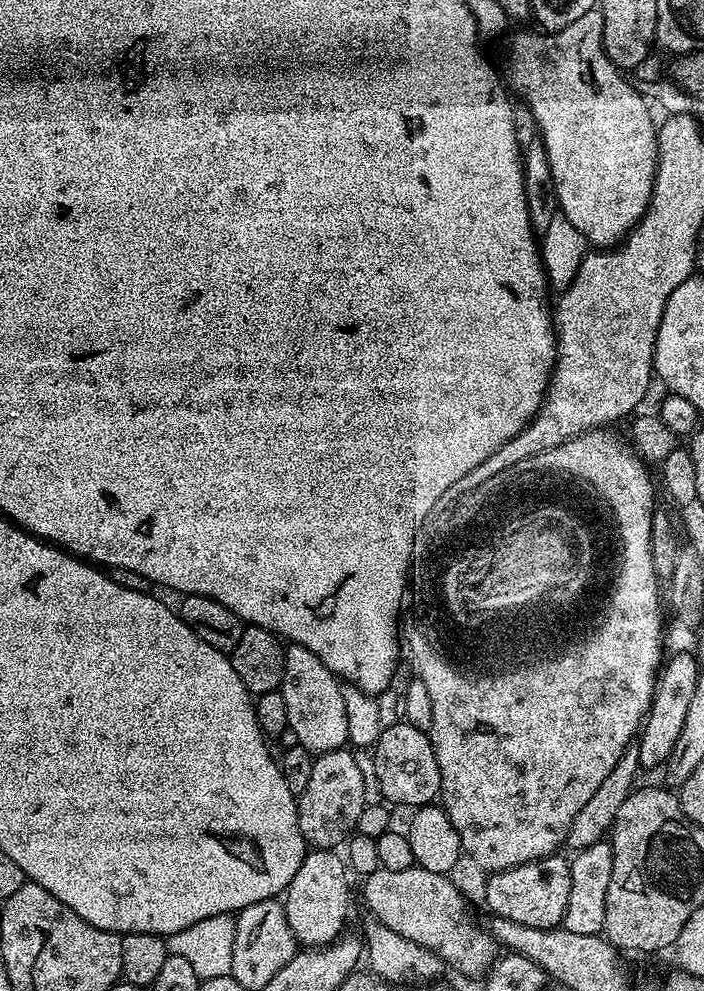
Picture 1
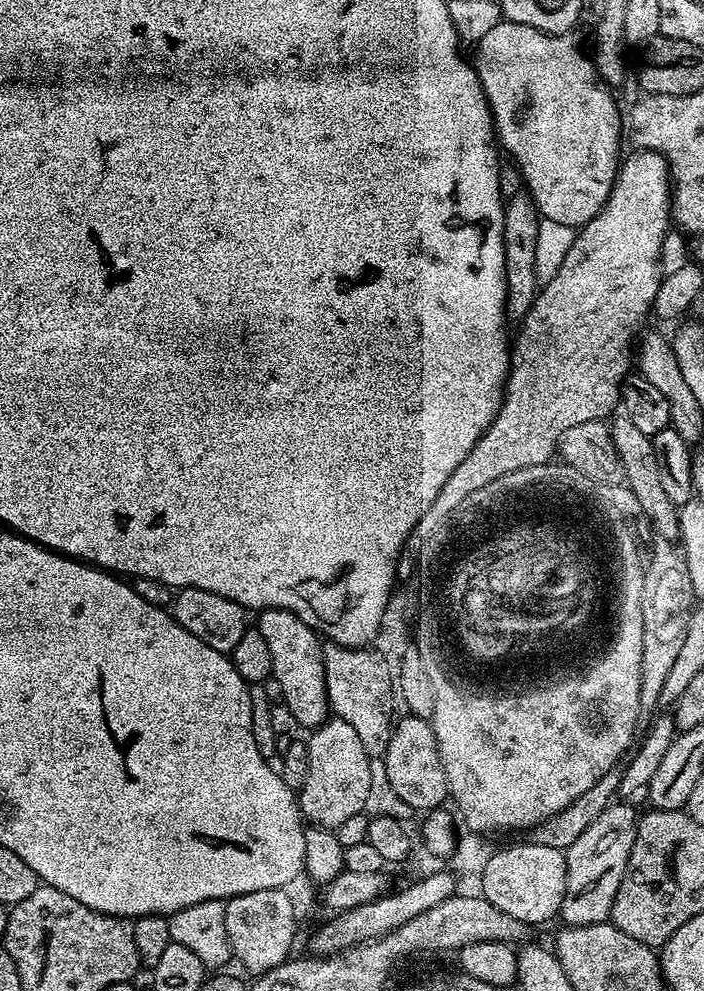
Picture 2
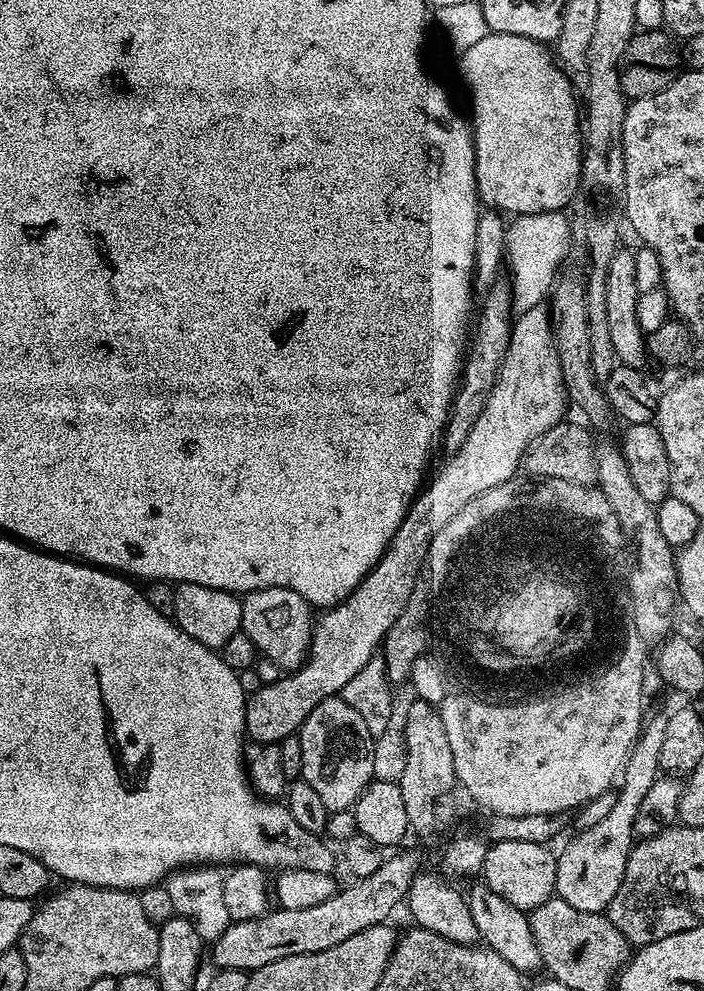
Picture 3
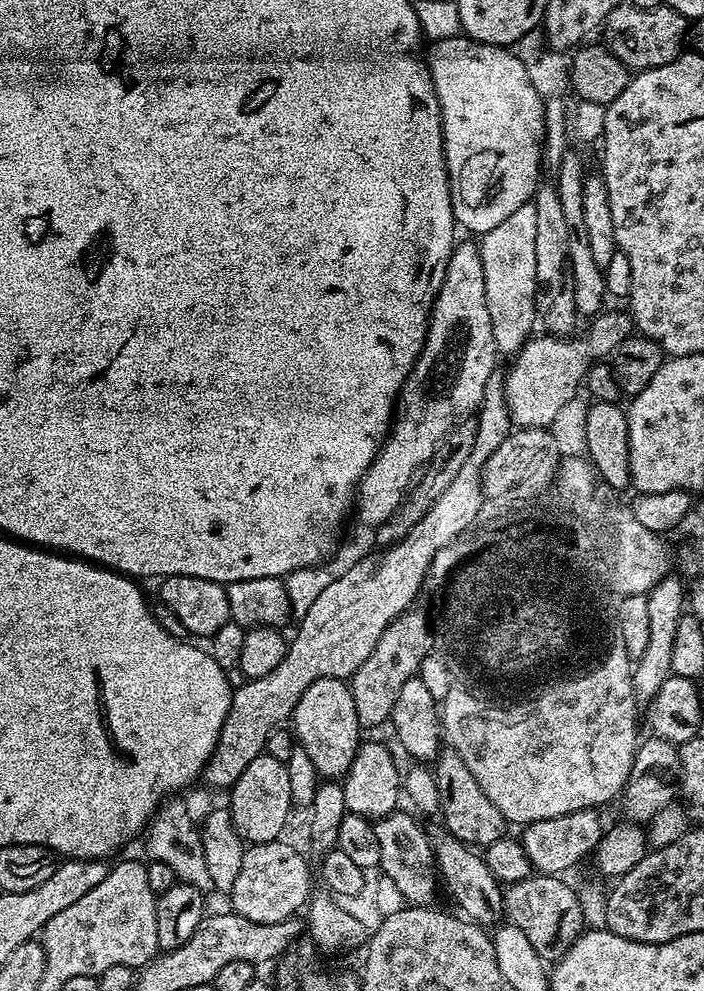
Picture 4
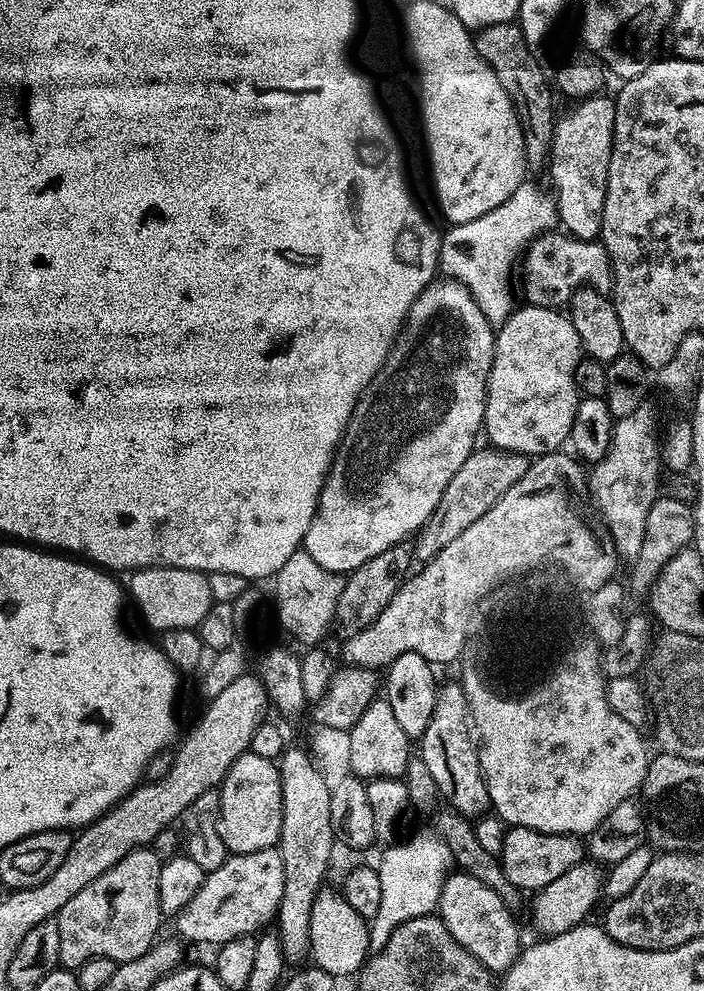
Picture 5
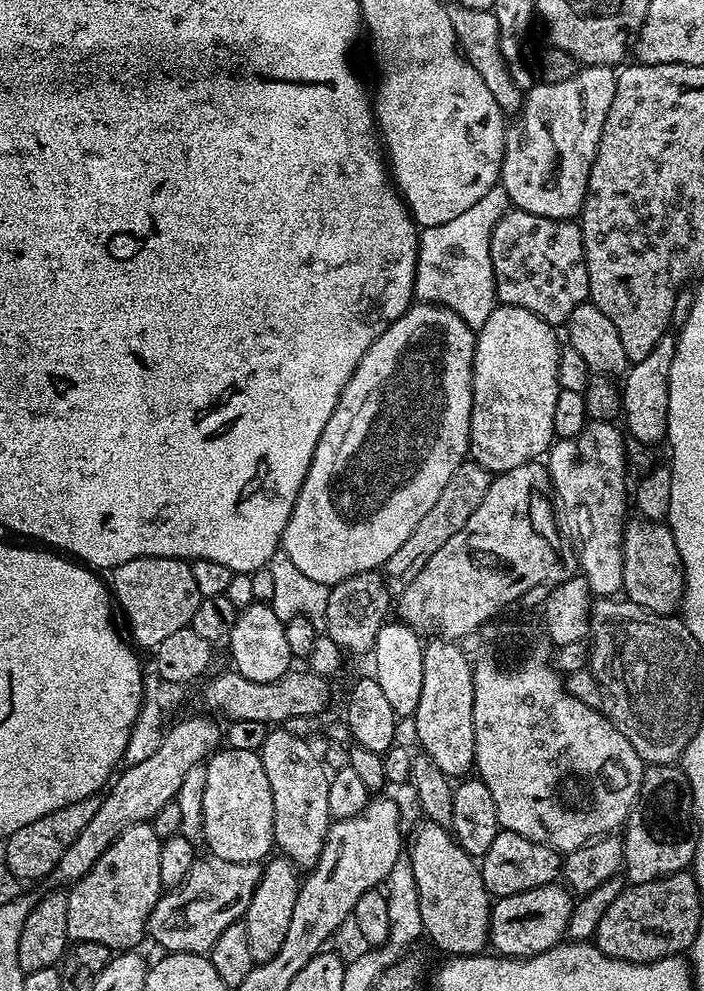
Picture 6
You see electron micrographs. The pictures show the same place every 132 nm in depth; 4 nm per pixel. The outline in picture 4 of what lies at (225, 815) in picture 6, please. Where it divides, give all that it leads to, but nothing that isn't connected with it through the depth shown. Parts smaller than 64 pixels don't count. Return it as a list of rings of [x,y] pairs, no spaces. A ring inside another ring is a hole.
[[[267,754],[254,758],[254,762],[250,762],[246,770],[242,770],[242,780],[232,784],[230,795],[232,825],[236,827],[241,840],[254,845],[281,839],[283,832],[280,831],[287,826],[288,815],[294,811],[287,764],[278,762],[278,758],[270,758]]]

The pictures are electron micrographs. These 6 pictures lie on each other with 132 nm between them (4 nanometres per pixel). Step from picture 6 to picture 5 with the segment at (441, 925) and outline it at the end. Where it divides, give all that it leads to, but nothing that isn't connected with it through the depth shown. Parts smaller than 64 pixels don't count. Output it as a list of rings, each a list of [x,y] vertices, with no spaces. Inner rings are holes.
[[[453,871],[447,877],[440,891],[438,915],[443,920],[446,930],[460,945],[482,966],[486,966],[494,974],[509,972],[520,957],[520,928],[512,917],[509,901],[503,900],[498,893],[490,890],[486,882],[478,882],[469,872]]]

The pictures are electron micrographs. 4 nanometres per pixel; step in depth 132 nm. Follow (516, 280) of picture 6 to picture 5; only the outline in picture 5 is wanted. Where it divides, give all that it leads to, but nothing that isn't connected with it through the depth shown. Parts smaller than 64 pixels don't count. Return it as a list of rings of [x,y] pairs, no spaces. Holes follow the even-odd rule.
[[[547,230],[541,236],[537,236],[531,244],[528,245],[528,251],[522,257],[522,272],[524,268],[524,300],[534,306],[543,308],[563,309],[569,303],[572,292],[576,288],[587,286],[594,291],[611,297],[612,283],[614,274],[612,273],[612,263],[608,257],[608,252],[604,249],[603,243],[599,239],[578,240],[571,234],[565,234],[563,231]]]

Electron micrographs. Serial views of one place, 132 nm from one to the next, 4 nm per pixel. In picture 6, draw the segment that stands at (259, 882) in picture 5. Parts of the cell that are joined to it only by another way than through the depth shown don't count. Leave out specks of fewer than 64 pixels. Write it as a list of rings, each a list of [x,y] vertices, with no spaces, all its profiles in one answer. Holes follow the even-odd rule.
[[[211,854],[201,855],[190,866],[181,884],[161,895],[148,916],[147,935],[153,936],[165,953],[211,953],[214,942],[218,942],[218,934],[222,934],[226,926],[243,921],[261,871],[260,864],[226,862]]]

